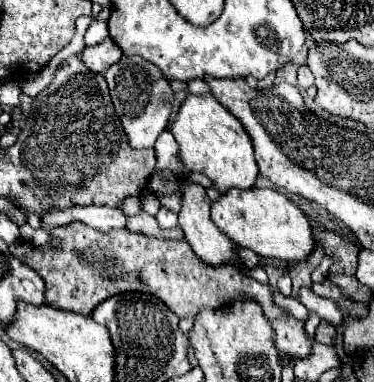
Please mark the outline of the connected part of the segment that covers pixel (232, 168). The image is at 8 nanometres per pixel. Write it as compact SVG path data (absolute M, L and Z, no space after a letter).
M188 94L170 132L174 134L180 152L178 160L190 170L206 174L212 180L212 188L226 194L230 188L250 190L256 186L258 166L254 160L252 138L238 118L234 118L228 108L224 108L214 96L194 96Z

